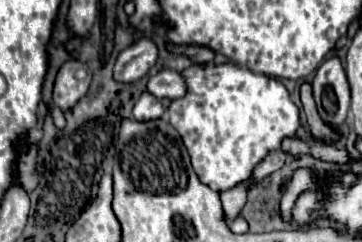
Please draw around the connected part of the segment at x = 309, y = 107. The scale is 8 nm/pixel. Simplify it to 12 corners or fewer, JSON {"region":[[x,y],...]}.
{"region":[[302,84],[300,96],[308,128],[314,138],[336,138],[338,134],[320,118],[312,86]]}

